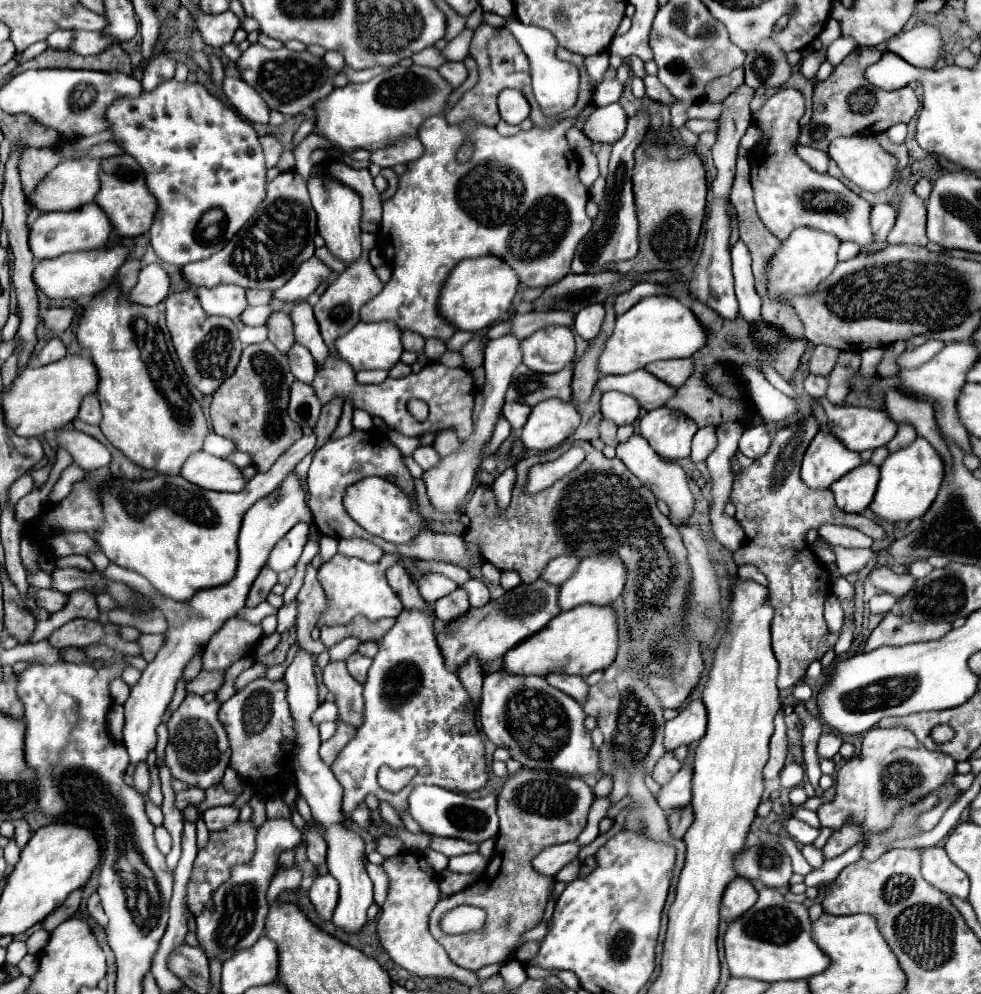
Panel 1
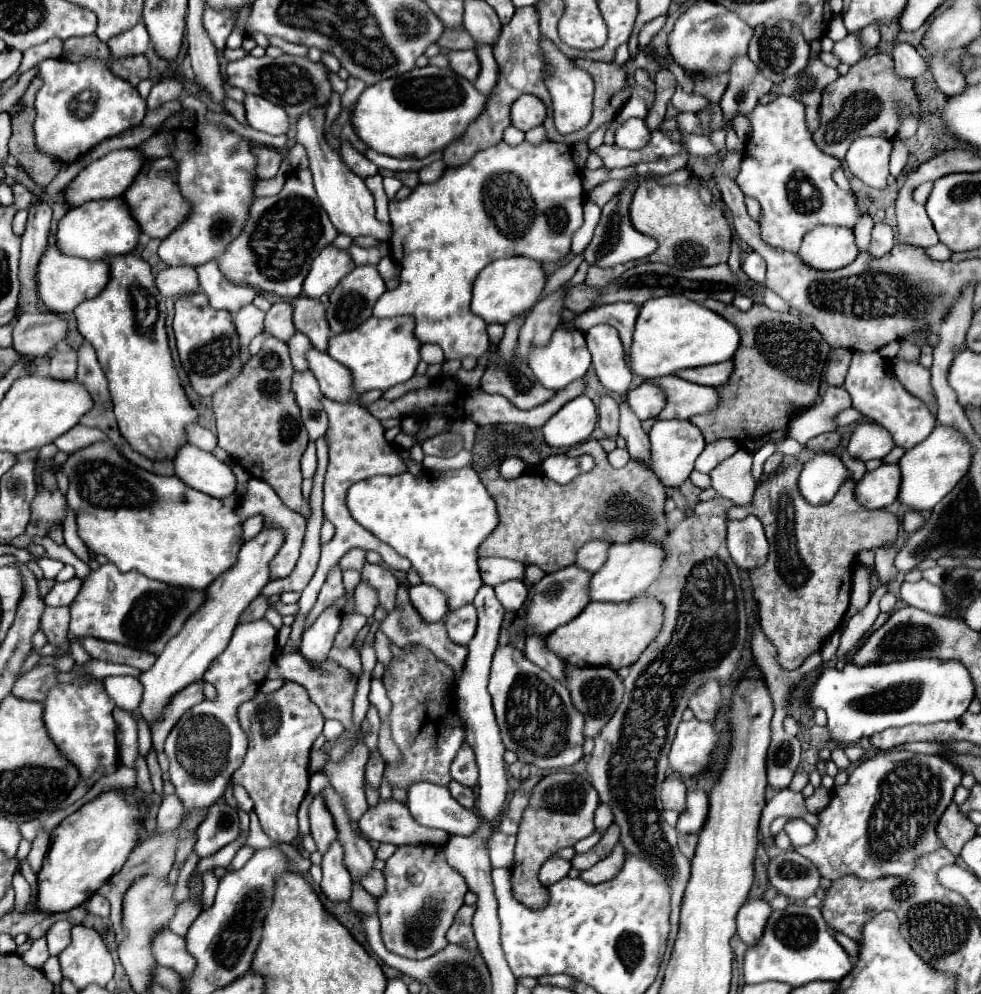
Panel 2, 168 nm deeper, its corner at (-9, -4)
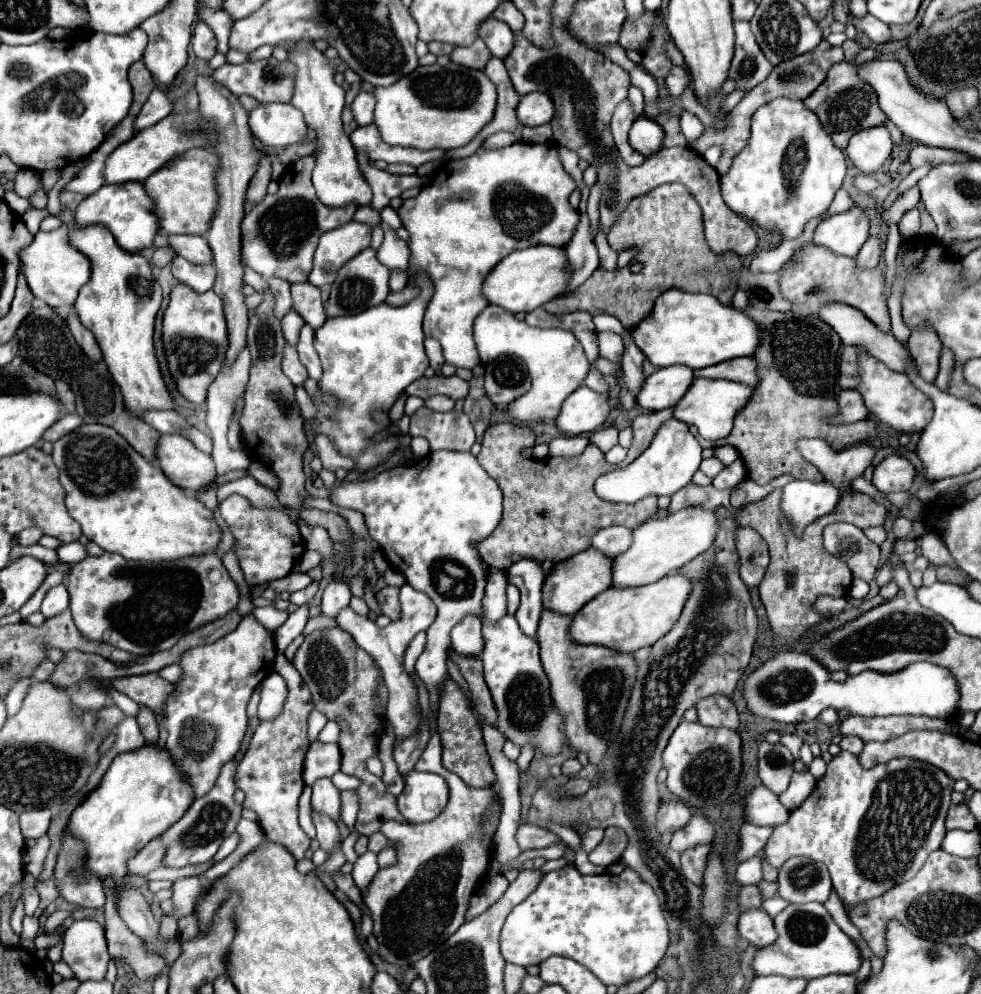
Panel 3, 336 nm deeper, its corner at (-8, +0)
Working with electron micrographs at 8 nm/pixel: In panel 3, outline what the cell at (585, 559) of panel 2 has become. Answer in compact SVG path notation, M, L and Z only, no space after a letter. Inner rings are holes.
M612 525L600 529L592 539L590 545L598 551L602 551L606 557L616 557L620 551L626 551L630 543L630 529L622 525Z

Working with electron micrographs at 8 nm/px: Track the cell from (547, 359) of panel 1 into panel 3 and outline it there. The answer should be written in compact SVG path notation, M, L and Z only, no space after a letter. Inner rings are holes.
M488 305L478 315L474 323L474 339L482 361L492 361L502 353L520 355L520 359L526 361L526 367L532 375L532 389L528 391L528 395L522 395L520 399L516 399L516 403L510 403L506 407L506 413L520 423L556 419L562 401L582 385L590 371L586 353L570 331L530 327L526 321L516 319L512 313L496 305Z

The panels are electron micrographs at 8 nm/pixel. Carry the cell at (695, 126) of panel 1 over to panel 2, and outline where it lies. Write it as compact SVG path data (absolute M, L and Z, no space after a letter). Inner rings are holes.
M677 113L673 117L677 121L677 129L679 131L687 131L687 133L697 133L699 131L699 121L695 117L695 113Z

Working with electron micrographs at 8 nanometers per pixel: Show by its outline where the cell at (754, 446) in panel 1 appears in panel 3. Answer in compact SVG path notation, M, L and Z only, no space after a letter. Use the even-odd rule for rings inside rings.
M798 439L796 449L840 491L850 489L852 479L864 473L876 453L876 447L870 441L856 443L838 453L828 445L822 445L820 439Z

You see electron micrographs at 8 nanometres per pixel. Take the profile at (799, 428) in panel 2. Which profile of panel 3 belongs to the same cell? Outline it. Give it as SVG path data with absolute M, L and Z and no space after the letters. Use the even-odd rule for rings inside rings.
M842 389L836 397L838 401L838 413L828 417L826 421L832 425L846 425L846 423L856 423L868 417L868 409L864 407L860 393L854 389Z

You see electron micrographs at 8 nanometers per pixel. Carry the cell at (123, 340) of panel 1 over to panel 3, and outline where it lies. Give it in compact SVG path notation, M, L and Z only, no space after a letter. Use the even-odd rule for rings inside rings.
M92 225L86 229L74 227L70 233L70 243L80 249L92 263L92 277L90 281L80 289L78 299L74 303L74 309L78 313L80 323L90 329L102 349L104 363L108 365L108 371L112 375L112 381L120 387L124 407L132 417L142 419L144 411L162 411L162 409L174 409L174 397L168 391L168 385L164 383L156 349L154 349L154 321L156 313L162 305L162 289L152 273L152 265L138 253L126 253L122 251L116 241L112 239L110 231L102 229L100 225Z

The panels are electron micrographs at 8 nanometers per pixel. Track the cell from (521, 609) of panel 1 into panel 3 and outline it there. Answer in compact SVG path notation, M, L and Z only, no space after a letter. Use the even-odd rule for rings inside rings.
M586 549L566 561L560 561L552 567L552 571L548 573L548 581L552 581L552 597L550 597L550 611L560 613L560 615L576 615L590 599L594 599L596 595L600 595L602 591L606 591L612 583L612 559L606 555L600 555L600 551L596 549Z

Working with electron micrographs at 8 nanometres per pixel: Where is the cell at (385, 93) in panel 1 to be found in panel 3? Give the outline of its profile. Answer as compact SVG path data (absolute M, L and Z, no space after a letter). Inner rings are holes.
M456 63L446 67L420 65L410 75L400 77L388 87L374 87L376 99L374 125L388 145L414 149L456 149L466 145L494 115L496 87L478 71Z

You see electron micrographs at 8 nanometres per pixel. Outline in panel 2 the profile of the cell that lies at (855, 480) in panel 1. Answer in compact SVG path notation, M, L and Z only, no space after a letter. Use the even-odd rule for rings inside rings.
M881 463L875 471L865 473L865 477L855 487L855 497L869 509L883 509L897 501L901 487L899 465Z

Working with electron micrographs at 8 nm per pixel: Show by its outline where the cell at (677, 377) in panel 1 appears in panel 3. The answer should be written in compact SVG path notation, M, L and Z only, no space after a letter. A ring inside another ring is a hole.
M752 357L728 359L728 363L718 363L718 365L694 371L694 375L710 377L710 379L728 379L728 381L736 381L736 383L754 387L756 385L756 363L752 363Z

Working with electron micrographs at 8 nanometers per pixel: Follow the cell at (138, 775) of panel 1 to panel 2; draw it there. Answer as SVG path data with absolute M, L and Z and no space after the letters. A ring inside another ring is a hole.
M133 711L133 717L137 719L137 733L139 733L139 753L147 755L151 749L151 731L149 725L145 725L145 721L141 719L141 715L137 715L137 711Z

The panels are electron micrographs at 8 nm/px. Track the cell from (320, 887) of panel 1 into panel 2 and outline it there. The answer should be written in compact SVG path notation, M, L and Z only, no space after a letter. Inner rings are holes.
M339 841L329 845L329 851L323 853L321 861L323 881L321 889L331 901L349 901L351 899L351 875L343 863L343 847Z

